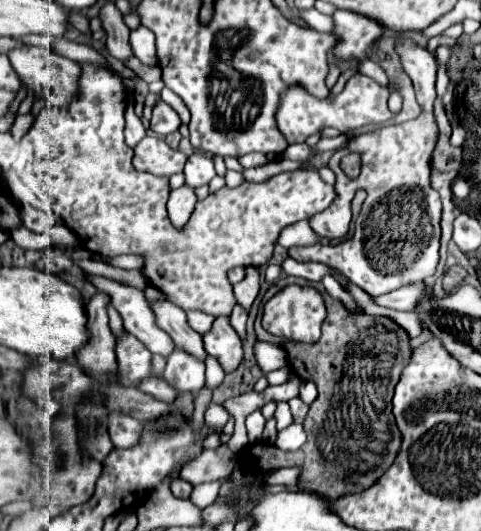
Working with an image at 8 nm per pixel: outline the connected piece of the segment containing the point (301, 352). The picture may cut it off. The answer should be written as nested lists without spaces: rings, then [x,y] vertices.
[[[286,276],[267,289],[254,328],[258,339],[283,345],[293,373],[297,373],[301,379],[311,379],[317,385],[319,397],[311,403],[305,417],[307,441],[299,451],[293,453],[285,453],[275,445],[261,441],[247,445],[237,455],[237,461],[245,473],[253,475],[275,471],[279,467],[303,467],[303,481],[309,487],[319,489],[321,495],[337,499],[343,493],[355,493],[373,485],[373,481],[377,481],[381,473],[389,469],[399,451],[401,433],[391,413],[391,397],[401,371],[407,367],[413,355],[411,339],[407,331],[389,317],[351,313],[339,299],[329,297],[327,291],[317,283],[309,285],[321,291],[327,305],[321,339],[315,343],[299,343],[276,337],[261,325],[263,304],[271,295],[290,284],[302,285],[303,280]]]

